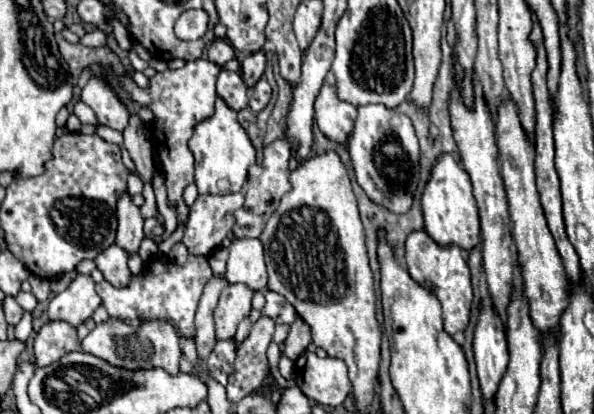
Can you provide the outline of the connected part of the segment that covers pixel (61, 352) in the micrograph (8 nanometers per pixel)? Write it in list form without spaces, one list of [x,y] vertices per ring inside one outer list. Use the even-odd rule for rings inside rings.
[[[64,321],[46,323],[34,339],[34,355],[38,367],[52,365],[70,351],[78,351],[78,349],[80,349],[80,341],[76,337],[76,329]]]

